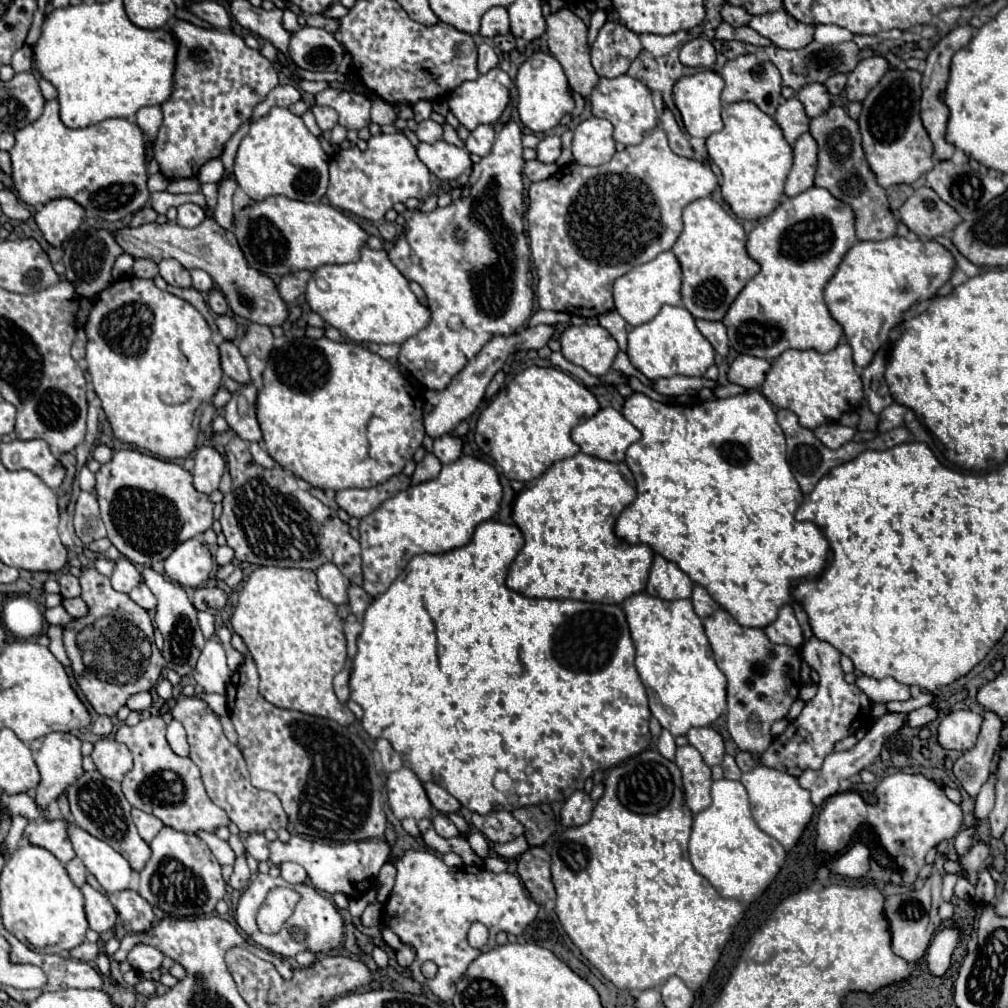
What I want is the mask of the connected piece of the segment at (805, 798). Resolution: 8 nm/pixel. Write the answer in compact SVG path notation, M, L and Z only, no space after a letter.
M757 766L751 772L743 774L741 784L745 786L749 794L751 814L753 814L755 824L765 834L775 838L785 850L791 850L797 844L801 832L809 824L815 810L815 806L809 800L809 792L799 786L799 780L795 776L775 770L775 768L767 768L767 766Z

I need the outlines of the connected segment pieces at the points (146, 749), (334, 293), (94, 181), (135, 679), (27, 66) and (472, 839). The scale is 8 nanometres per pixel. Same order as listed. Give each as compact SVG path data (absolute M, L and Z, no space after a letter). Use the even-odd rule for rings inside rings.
M161 716L143 718L137 726L121 726L115 740L125 744L133 754L133 770L123 778L123 794L127 802L143 812L157 816L165 826L179 832L193 834L197 830L213 832L219 826L227 826L231 820L227 814L215 806L201 782L199 768L189 760L171 752L165 740L165 720Z
M367 246L361 248L361 258L357 262L341 264L341 266L319 266L311 280L307 282L305 290L307 304L313 312L317 312L329 326L345 332L349 340L353 342L377 342L377 344L403 344L407 338L415 336L421 328L429 324L429 308L419 304L415 294L409 288L409 282L403 278L403 274L391 264L385 250L371 250ZM322 282L327 282L326 288L322 288Z
M49 100L43 108L43 114L35 122L15 132L15 146L11 148L9 156L13 168L11 170L13 186L27 206L41 206L47 204L49 200L71 198L85 208L87 216L107 222L119 222L149 204L145 138L141 128L137 124L127 122L125 118L109 118L81 130L71 130L59 118L57 100Z
M83 568L79 582L81 582L81 600L85 600L89 612L87 612L87 616L73 620L73 624L71 624L73 628L65 628L63 642L67 648L79 648L81 660L77 662L71 656L71 670L77 676L77 684L79 684L81 692L85 694L85 698L89 700L89 704L95 708L97 714L115 716L117 710L121 706L125 706L129 696L133 696L137 692L149 692L159 682L161 668L163 668L163 656L155 648L153 624L151 624L147 610L137 606L127 594L115 592L111 588L109 578L99 574L95 568Z
M27 44L18 49L12 56L11 66L15 73L30 71L33 67L33 51Z
M471 832L469 834L469 844L471 844L471 848L473 848L473 852L477 854L477 856L481 856L481 858L485 858L487 854L489 854L489 842L487 842L487 838L481 834L481 832Z

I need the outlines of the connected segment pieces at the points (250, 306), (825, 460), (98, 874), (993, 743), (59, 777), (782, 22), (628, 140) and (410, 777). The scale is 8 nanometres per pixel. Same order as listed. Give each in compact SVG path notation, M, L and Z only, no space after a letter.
M205 218L197 228L183 228L179 224L143 224L139 228L123 228L125 234L133 236L139 242L147 242L157 246L163 252L163 258L175 258L183 262L187 270L201 268L213 276L213 282L219 286L219 290L225 294L231 310L247 320L253 320L255 324L263 326L281 326L287 318L287 306L277 294L277 288L271 278L259 274L257 270L251 270L247 266L247 260L237 244L237 238L231 230L223 230L215 224L215 220Z
M777 410L777 422L779 422L779 426L783 428L785 438L787 438L787 462L789 462L791 472L793 472L793 476L795 476L795 480L797 480L797 484L799 484L799 488L801 488L801 492L803 492L805 496L815 488L815 484L821 480L821 476L825 476L825 474L827 474L831 468L835 468L837 464L849 462L849 460L857 458L861 452L865 452L865 450L885 450L885 448L893 448L893 446L897 446L897 444L901 444L901 442L909 440L909 432L907 432L905 428L897 428L897 430L879 434L877 438L873 438L873 440L869 440L869 442L855 442L855 440L853 440L853 442L849 442L849 444L843 444L843 446L837 448L837 450L829 450L827 446L823 446L823 444L813 436L811 430L799 426L797 416L795 416L793 412L789 412L789 410Z
M67 824L67 832L77 858L97 878L103 890L119 892L129 888L131 868L119 852L115 852L107 842L91 836L77 824Z
M989 710L981 712L983 724L977 738L977 744L961 754L953 764L953 774L961 782L963 790L969 796L977 796L985 780L989 780L991 764L995 758L995 752L1001 744L1001 732L1003 732L1003 720Z
M53 732L43 740L43 748L35 754L41 774L37 786L37 804L47 808L63 790L67 790L81 774L81 740L73 734Z
M785 10L753 16L749 26L757 34L769 38L777 48L785 48L785 50L803 48L813 40L813 26L797 22Z
M621 76L621 78L601 78L597 88L593 88L591 96L589 96L589 102L591 102L591 114L597 116L597 118L605 118L613 124L613 138L621 144L639 144L643 134L651 132L655 128L655 106L653 106L653 100L651 100L651 90L631 78L631 76Z
M401 768L387 776L387 800L395 818L431 818L433 806L423 790L421 780L409 770Z

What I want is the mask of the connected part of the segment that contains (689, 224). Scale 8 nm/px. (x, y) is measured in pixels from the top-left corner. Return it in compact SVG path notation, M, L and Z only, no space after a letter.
M699 198L691 204L685 206L683 210L683 232L677 238L675 246L671 248L673 254L677 256L681 270L683 270L683 286L681 286L681 298L683 306L691 312L693 318L703 318L703 320L721 320L725 312L729 310L731 302L737 298L741 288L759 272L759 264L753 262L747 252L745 252L745 230L743 226L727 214L715 200L711 198Z

